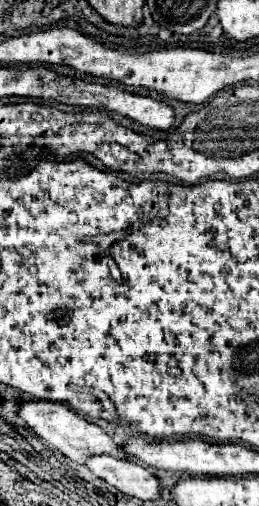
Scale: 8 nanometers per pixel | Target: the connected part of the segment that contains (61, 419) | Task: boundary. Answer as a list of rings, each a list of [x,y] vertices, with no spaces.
[[[30,400],[20,406],[18,414],[28,422],[28,426],[40,438],[44,438],[50,446],[58,448],[64,456],[68,456],[76,464],[84,464],[84,460],[88,460],[88,456],[98,456],[98,454],[116,456],[122,460],[126,458],[126,452],[120,446],[116,446],[112,442],[112,438],[100,426],[76,416],[76,412],[66,408],[64,404],[54,404],[54,402],[46,402],[46,400]]]

